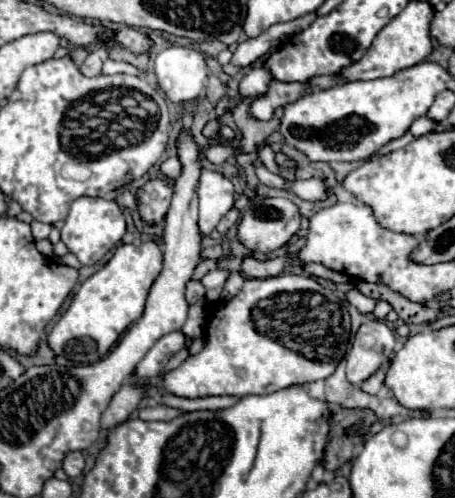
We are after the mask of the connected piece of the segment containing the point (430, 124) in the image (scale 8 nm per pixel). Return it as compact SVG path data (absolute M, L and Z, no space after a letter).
M421 116L421 118L417 118L417 120L411 124L409 132L417 138L417 136L423 136L423 134L427 134L427 132L435 130L435 126L437 126L437 122L435 122L435 120L431 120L429 116Z

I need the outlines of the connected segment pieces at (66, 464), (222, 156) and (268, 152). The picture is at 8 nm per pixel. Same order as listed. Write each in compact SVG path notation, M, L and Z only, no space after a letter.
M69 452L63 460L63 470L69 478L75 478L83 472L83 466L85 466L85 460L83 460L83 454L81 452Z
M213 146L201 152L201 158L209 158L211 164L223 164L229 156L231 156L231 148L223 148L223 146Z
M269 144L257 146L257 156L259 156L259 160L261 160L273 174L279 174L279 166L277 166L277 162L275 162L275 152L271 150Z

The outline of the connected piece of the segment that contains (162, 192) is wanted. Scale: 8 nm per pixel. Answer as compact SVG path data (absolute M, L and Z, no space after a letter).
M153 178L137 192L137 212L147 226L163 224L175 194L175 184L167 178Z

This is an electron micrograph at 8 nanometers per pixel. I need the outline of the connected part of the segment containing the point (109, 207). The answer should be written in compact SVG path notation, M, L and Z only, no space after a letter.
M77 198L71 204L71 210L61 226L61 240L69 248L71 254L79 258L81 264L93 266L99 262L113 246L121 242L125 234L125 218L121 208L115 204L115 200L105 198Z

